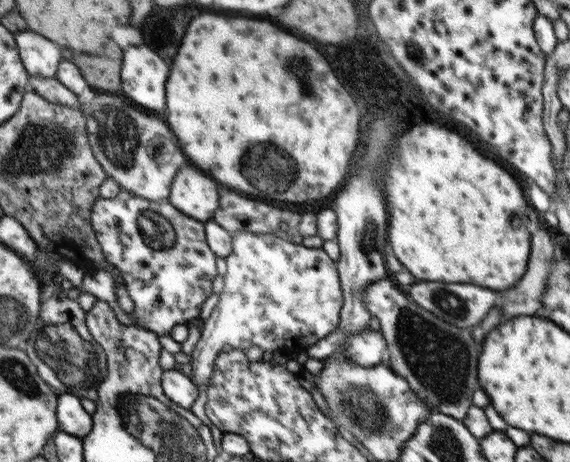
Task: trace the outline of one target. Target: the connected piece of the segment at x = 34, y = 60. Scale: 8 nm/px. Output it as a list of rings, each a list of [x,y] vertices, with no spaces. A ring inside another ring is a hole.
[[[18,32],[16,36],[18,52],[29,75],[52,78],[57,74],[60,61],[60,46],[36,32]]]

